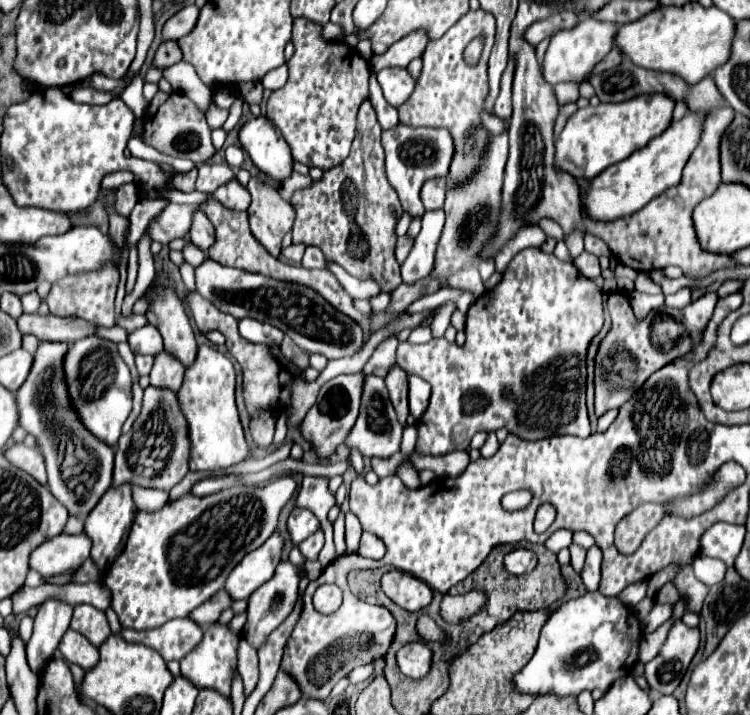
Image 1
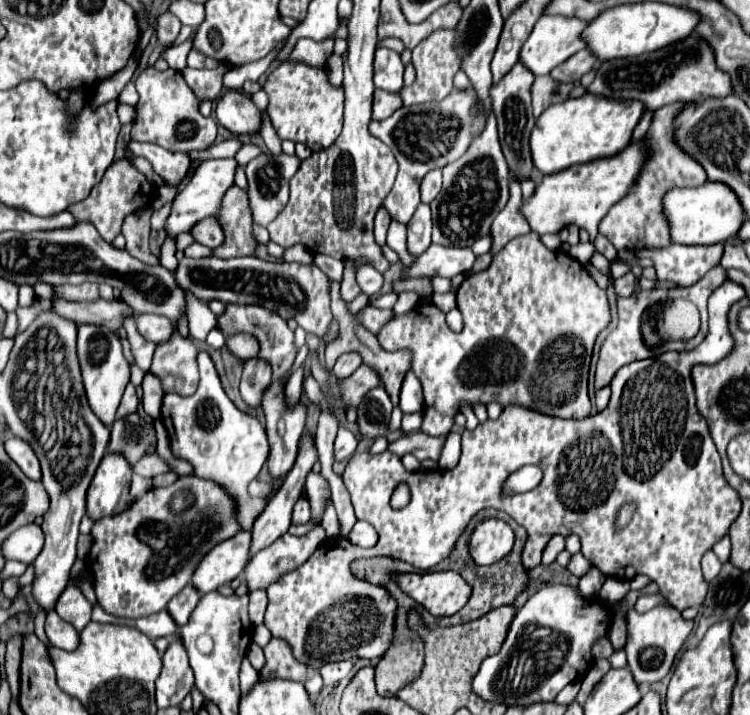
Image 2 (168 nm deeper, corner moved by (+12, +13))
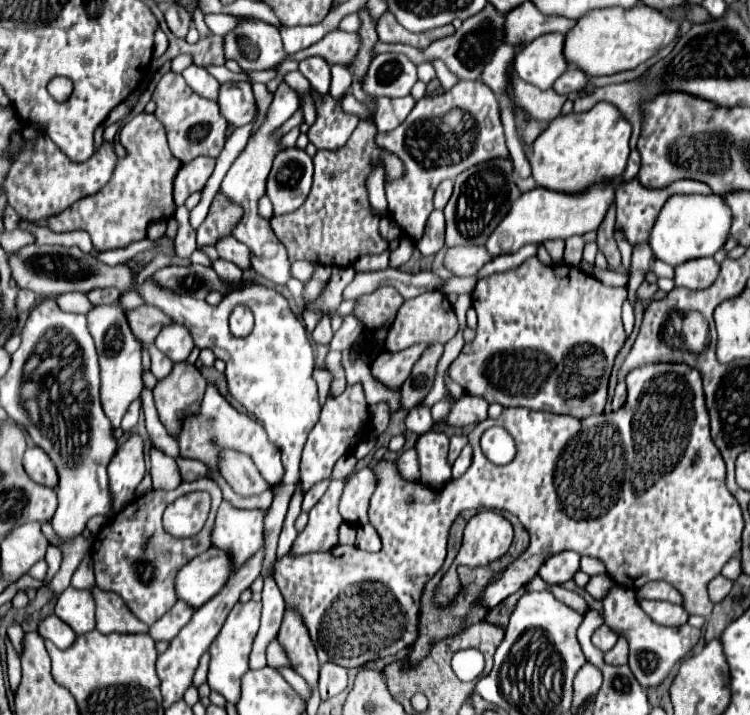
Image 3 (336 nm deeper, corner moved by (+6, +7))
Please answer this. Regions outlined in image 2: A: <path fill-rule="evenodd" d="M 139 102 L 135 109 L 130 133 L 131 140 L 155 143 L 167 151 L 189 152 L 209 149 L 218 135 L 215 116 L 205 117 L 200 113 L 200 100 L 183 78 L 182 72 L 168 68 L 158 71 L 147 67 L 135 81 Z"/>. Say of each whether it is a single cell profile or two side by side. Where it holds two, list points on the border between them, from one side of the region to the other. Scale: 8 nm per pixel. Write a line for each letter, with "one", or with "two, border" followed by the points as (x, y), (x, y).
A: one

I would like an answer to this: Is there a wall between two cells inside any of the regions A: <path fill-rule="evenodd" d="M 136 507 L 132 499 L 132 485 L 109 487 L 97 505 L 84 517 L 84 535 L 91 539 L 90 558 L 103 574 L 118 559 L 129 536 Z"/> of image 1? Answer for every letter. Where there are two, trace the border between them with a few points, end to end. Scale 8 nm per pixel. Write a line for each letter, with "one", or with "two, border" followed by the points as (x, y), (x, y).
A: one

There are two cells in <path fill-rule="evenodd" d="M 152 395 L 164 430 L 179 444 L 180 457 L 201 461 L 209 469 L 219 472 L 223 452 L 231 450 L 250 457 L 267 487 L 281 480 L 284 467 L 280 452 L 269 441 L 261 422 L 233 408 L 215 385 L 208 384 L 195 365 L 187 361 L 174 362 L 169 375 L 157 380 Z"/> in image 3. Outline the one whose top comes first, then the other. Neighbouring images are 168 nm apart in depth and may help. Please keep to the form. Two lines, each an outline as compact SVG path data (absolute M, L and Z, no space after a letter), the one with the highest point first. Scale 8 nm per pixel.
M187 361L174 362L169 375L157 380L152 390L164 430L178 438L184 417L197 413L208 381L198 367Z
M207 384L201 406L197 413L184 417L180 433L176 438L180 457L201 461L213 471L220 471L220 460L224 451L245 454L255 464L267 487L276 485L284 474L284 467L277 446L269 441L269 436L261 422L250 414L244 414L231 406L213 384Z

